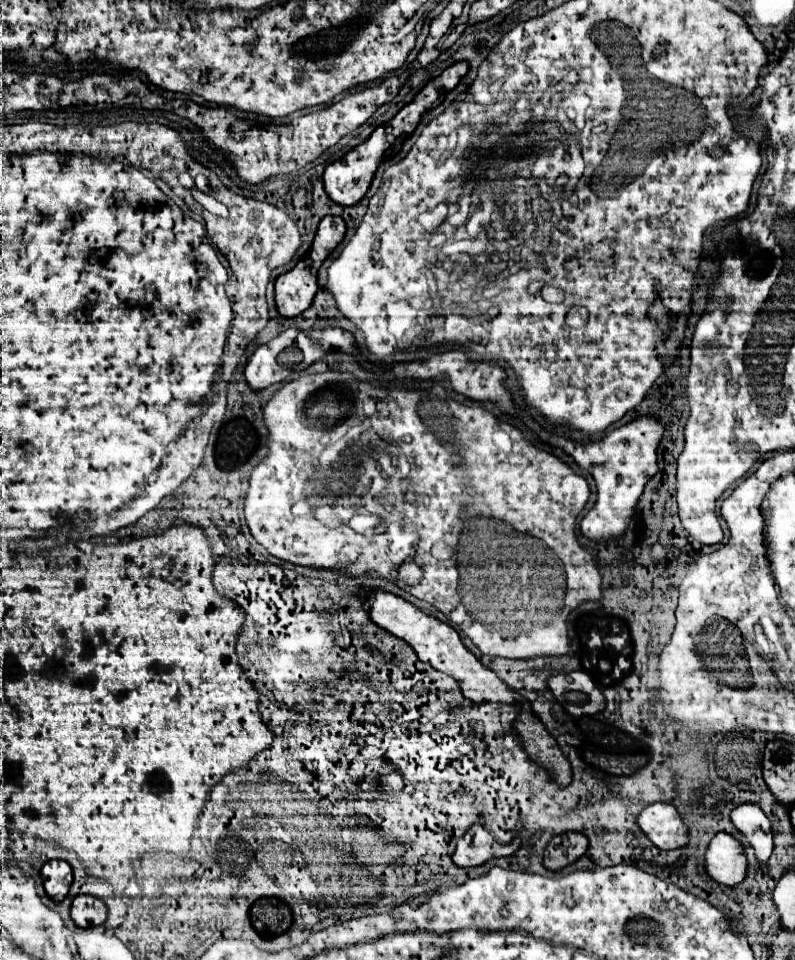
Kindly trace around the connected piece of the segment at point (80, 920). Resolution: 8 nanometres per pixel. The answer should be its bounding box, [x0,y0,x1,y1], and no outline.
[71,895,107,927]

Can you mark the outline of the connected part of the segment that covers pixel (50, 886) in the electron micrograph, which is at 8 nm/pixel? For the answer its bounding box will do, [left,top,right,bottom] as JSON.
[41,861,73,901]

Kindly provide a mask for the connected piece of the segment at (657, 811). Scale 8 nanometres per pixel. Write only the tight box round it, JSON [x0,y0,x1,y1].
[637,803,687,849]

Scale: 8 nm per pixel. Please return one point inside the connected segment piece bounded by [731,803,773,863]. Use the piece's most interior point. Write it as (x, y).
(749, 819)

